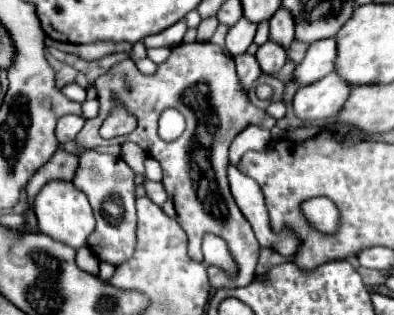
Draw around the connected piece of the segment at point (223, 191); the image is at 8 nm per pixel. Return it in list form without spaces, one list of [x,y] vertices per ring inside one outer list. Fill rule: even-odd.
[[[207,42],[207,44],[181,44],[181,46],[175,46],[173,50],[171,50],[171,56],[163,62],[163,64],[159,64],[159,70],[157,70],[157,74],[153,74],[153,76],[145,76],[145,74],[141,74],[139,70],[137,70],[137,66],[135,64],[131,64],[131,60],[127,58],[127,60],[123,60],[123,62],[117,62],[115,66],[111,66],[109,68],[109,72],[107,74],[103,74],[103,76],[99,76],[97,80],[95,80],[95,90],[97,90],[97,100],[99,100],[99,114],[95,116],[95,118],[91,118],[91,120],[85,120],[85,126],[81,128],[81,132],[77,134],[77,138],[75,138],[75,144],[79,146],[79,150],[81,152],[87,152],[87,150],[93,150],[93,148],[97,148],[97,146],[111,146],[111,144],[125,144],[125,142],[135,142],[135,144],[139,144],[151,158],[155,158],[155,160],[159,160],[159,164],[161,164],[161,168],[163,168],[163,186],[165,186],[165,192],[169,194],[169,200],[173,202],[173,208],[175,208],[175,212],[177,212],[177,222],[181,224],[181,228],[185,230],[185,234],[187,234],[187,238],[189,238],[189,256],[191,256],[191,260],[195,260],[195,262],[203,262],[203,254],[201,254],[201,238],[203,238],[203,234],[207,234],[207,232],[211,232],[211,234],[217,234],[217,236],[221,236],[227,244],[229,244],[229,248],[231,248],[231,252],[233,252],[233,256],[235,256],[235,260],[237,260],[237,264],[239,264],[239,276],[237,278],[227,278],[227,274],[225,272],[221,272],[219,268],[215,268],[215,266],[209,266],[207,268],[207,274],[209,274],[209,284],[215,288],[215,290],[219,290],[219,288],[239,288],[239,286],[247,286],[251,280],[253,280],[253,276],[255,276],[255,264],[257,264],[257,252],[259,252],[259,242],[257,242],[257,238],[255,238],[255,234],[253,234],[253,230],[251,230],[251,224],[247,222],[247,218],[241,214],[241,210],[239,210],[239,206],[235,204],[235,200],[233,200],[233,196],[231,196],[231,192],[229,192],[229,182],[227,182],[227,166],[229,166],[229,156],[227,156],[227,152],[229,152],[229,144],[233,142],[233,138],[243,130],[243,128],[247,128],[247,126],[260,126],[263,129],[271,130],[273,126],[275,126],[275,118],[271,118],[266,111],[261,108],[257,108],[257,106],[253,106],[251,102],[249,102],[249,98],[239,90],[239,82],[237,82],[237,74],[235,74],[235,62],[233,62],[233,58],[229,56],[229,54],[225,54],[217,44],[211,44],[211,42]],[[113,96],[117,96],[117,98],[121,98],[121,102],[137,116],[137,120],[139,120],[139,124],[137,124],[137,128],[131,132],[131,134],[125,134],[125,136],[117,136],[117,138],[113,138],[113,140],[103,140],[101,136],[99,136],[99,126],[101,126],[101,122],[103,122],[103,118],[107,116],[107,112],[109,112],[109,108],[111,108],[111,98]],[[165,108],[175,108],[175,110],[179,110],[183,116],[185,116],[185,120],[187,120],[187,128],[185,128],[185,132],[177,138],[177,140],[173,140],[173,142],[163,142],[161,138],[159,138],[159,134],[157,134],[157,120],[159,120],[159,116],[161,116],[161,112],[165,110]]]

